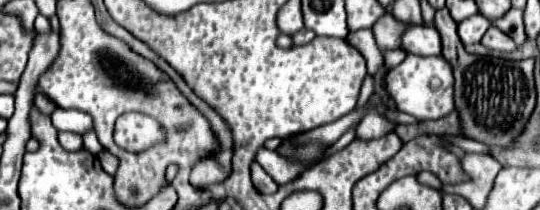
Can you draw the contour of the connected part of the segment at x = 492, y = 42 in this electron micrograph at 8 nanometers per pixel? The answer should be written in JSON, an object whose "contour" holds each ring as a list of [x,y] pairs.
{"contour":[[[490,26],[486,30],[486,34],[482,38],[482,46],[492,48],[492,50],[500,50],[500,52],[514,52],[518,48],[516,42],[508,34],[500,32],[496,26]]]}

